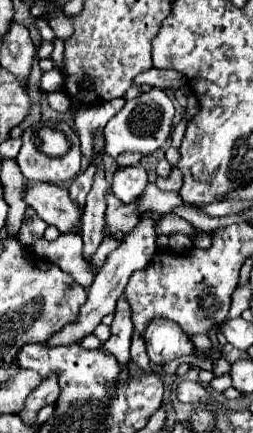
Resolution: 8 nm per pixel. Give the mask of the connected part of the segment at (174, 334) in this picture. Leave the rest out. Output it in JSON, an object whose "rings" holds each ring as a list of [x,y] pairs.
{"rings":[[[152,319],[148,331],[144,335],[146,351],[152,363],[170,363],[180,357],[196,357],[196,349],[192,341],[176,327],[176,323],[168,319]]]}

